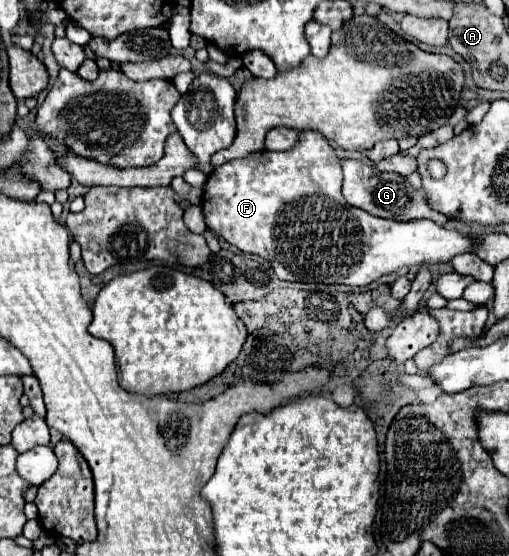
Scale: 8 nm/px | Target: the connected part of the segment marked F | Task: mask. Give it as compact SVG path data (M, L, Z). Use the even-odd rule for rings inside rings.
M304 130L298 142L286 152L262 150L214 168L204 186L202 212L208 230L242 252L262 256L272 264L276 276L288 282L366 286L398 268L420 266L424 262L450 262L454 256L472 250L472 242L466 236L456 230L446 230L432 220L396 222L354 208L344 200L340 186L342 166L334 148L320 132Z

